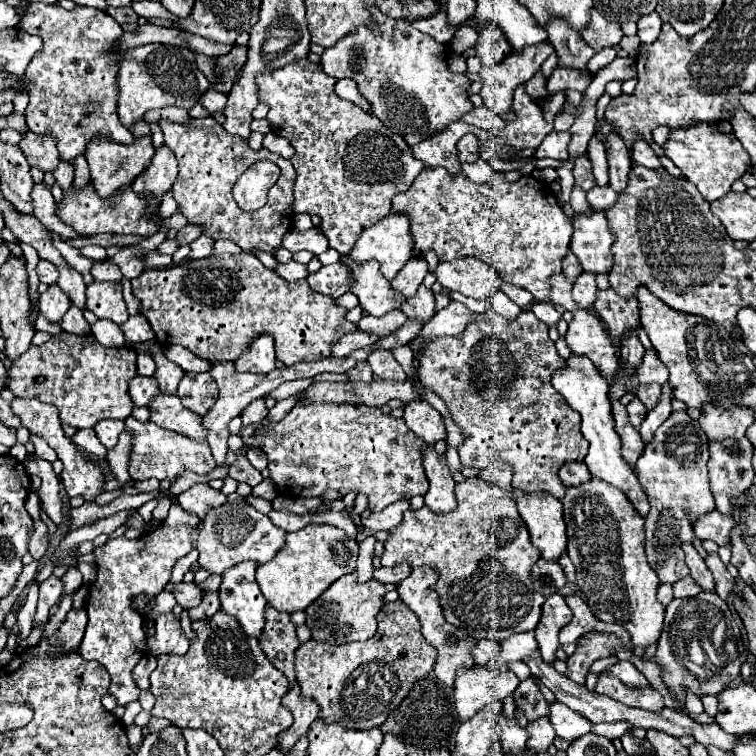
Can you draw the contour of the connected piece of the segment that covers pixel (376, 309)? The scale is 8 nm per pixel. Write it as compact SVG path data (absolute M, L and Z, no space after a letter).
M344 255L340 261L352 273L350 293L360 299L362 309L366 309L374 317L382 317L392 309L400 309L400 305L404 303L404 295L392 289L390 281L380 273L378 263L374 259L356 263L352 257Z

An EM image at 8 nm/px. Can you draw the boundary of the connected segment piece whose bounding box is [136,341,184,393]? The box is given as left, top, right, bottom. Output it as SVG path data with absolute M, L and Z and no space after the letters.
M156 341L138 343L138 345L136 345L136 349L142 349L142 347L150 347L150 351L154 351L154 361L156 361L154 377L156 377L156 381L158 381L158 389L160 389L162 393L176 393L178 383L180 383L184 371L182 371L176 363L172 363L172 361L168 361L168 359L164 357L164 353L162 353L162 349L160 349L160 345L158 345Z

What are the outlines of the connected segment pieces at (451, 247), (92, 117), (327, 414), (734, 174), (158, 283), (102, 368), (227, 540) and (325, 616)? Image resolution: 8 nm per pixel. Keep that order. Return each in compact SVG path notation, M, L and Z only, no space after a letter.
M424 167L410 189L394 197L392 211L408 213L412 225L410 229L416 241L414 255L422 255L428 249L434 249L440 261L454 261L456 257L474 255L494 267L502 281L528 289L536 301L546 301L550 297L550 277L562 271L562 259L572 237L572 221L564 215L558 199L548 185L542 185L532 175L524 175L516 183L508 183L502 175L496 175L492 181L478 185L468 181L464 173L450 175L444 167Z
M32 3L24 17L20 19L18 27L30 35L42 37L44 45L42 49L32 57L32 61L26 67L26 91L30 95L28 109L24 113L26 125L36 135L50 133L56 137L60 159L66 159L72 163L72 159L80 153L84 153L86 143L94 137L102 135L116 143L132 143L134 135L120 123L116 113L116 59L120 57L118 51L112 51L114 41L124 33L122 27L104 11L94 7L74 7L72 11L62 9L60 5L46 5L46 3Z
M298 403L298 405L294 405L294 407L288 411L288 415L286 415L282 421L270 423L270 419L266 417L264 421L260 421L260 423L256 423L256 425L242 427L242 429L238 431L238 435L240 435L240 439L242 439L242 443L244 443L246 447L256 447L256 449L260 449L260 451L266 453L270 479L276 483L278 493L284 495L284 497L320 497L320 495L322 495L324 491L328 491L328 489L336 489L336 491L340 491L340 493L344 493L344 495L350 493L350 491L358 491L358 493L366 493L366 495L368 495L368 501L370 501L368 507L370 507L372 511L382 511L386 505L390 505L390 503L394 503L394 501L398 501L398 499L402 499L402 497L410 499L410 497L414 497L414 495L424 495L424 493L426 493L426 487L428 487L428 479L426 479L426 475L424 475L422 455L420 455L420 449L422 449L422 445L424 445L422 439L418 439L418 437L406 427L404 419L394 419L394 417L390 417L390 415L382 415L382 411L380 411L380 409L374 409L374 407L350 407L350 405L328 405L328 403L324 403L324 405L320 405L320 403Z
M694 123L688 129L674 129L664 143L664 155L674 161L674 165L682 171L682 175L692 181L698 191L708 201L716 201L730 193L734 181L742 179L742 175L752 167L750 155L742 147L742 143L732 133L720 133L716 125L710 123Z
M246 251L240 255L210 255L198 261L188 259L164 269L144 269L140 277L132 279L132 293L140 301L140 313L148 319L160 345L182 345L208 363L238 359L250 345L250 339L260 333L270 333L274 337L276 357L286 367L300 361L320 361L330 357L332 345L342 335L358 329L358 325L344 319L346 309L338 307L328 295L312 291L306 279L288 283Z
M62 331L40 347L30 345L26 353L12 361L8 389L16 397L34 395L42 403L52 403L58 407L62 423L88 429L102 419L126 419L126 415L132 413L132 399L126 395L126 383L136 375L134 363L134 349L104 347L92 335Z
M226 501L224 505L208 511L202 521L200 535L196 541L196 549L200 553L198 563L202 569L216 575L222 575L222 571L226 571L228 567L248 559L266 563L284 545L284 535L286 533L280 527L276 527L268 519L268 515L256 511L246 501Z
M356 571L334 581L332 587L328 587L324 595L306 609L306 625L310 627L312 637L318 641L328 641L332 645L370 639L376 633L376 615L384 607L384 593L390 591L388 587L390 585L384 585L376 579L358 583Z

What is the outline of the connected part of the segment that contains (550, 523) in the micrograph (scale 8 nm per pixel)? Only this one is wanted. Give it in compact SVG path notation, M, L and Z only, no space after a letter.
M524 493L516 497L518 513L528 525L532 543L542 551L546 561L558 561L566 551L566 525L562 503L550 493Z

